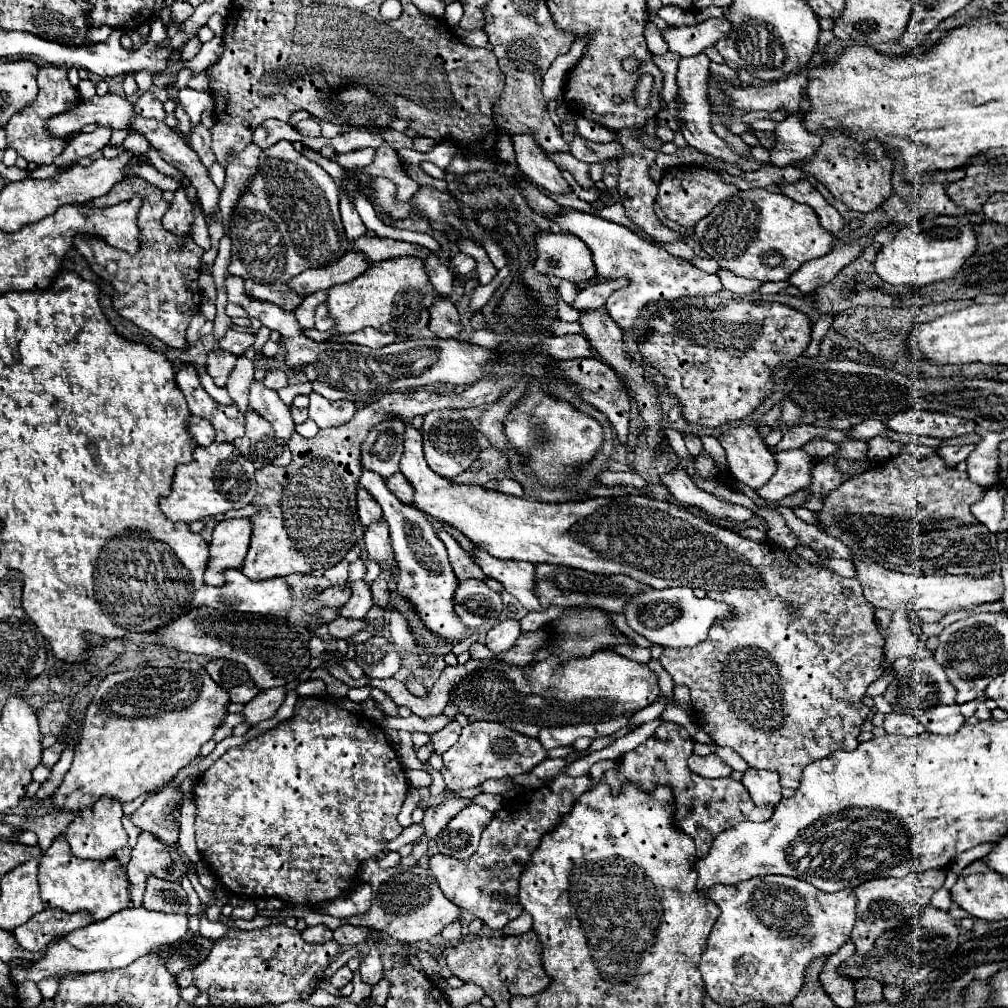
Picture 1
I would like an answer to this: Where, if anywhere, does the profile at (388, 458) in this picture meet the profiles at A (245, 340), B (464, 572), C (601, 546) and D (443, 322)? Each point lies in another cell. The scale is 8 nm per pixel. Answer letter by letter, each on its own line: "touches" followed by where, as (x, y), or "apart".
A: apart
B: apart
C: touches (402, 445)
D: apart

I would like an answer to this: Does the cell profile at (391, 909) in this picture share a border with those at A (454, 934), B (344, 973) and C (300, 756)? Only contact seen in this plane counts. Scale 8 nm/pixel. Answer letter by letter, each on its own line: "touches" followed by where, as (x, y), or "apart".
A: touches (448, 924)
B: apart
C: touches (361, 864)

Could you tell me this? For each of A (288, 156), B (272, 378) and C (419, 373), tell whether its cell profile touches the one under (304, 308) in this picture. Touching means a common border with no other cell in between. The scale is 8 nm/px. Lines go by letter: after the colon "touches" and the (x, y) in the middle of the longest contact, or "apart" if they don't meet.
A: touches (299, 303)
B: apart
C: touches (297, 320)

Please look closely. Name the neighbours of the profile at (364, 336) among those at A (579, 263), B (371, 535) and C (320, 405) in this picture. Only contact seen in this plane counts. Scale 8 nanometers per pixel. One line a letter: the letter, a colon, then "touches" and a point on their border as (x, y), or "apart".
A: apart
B: apart
C: apart

